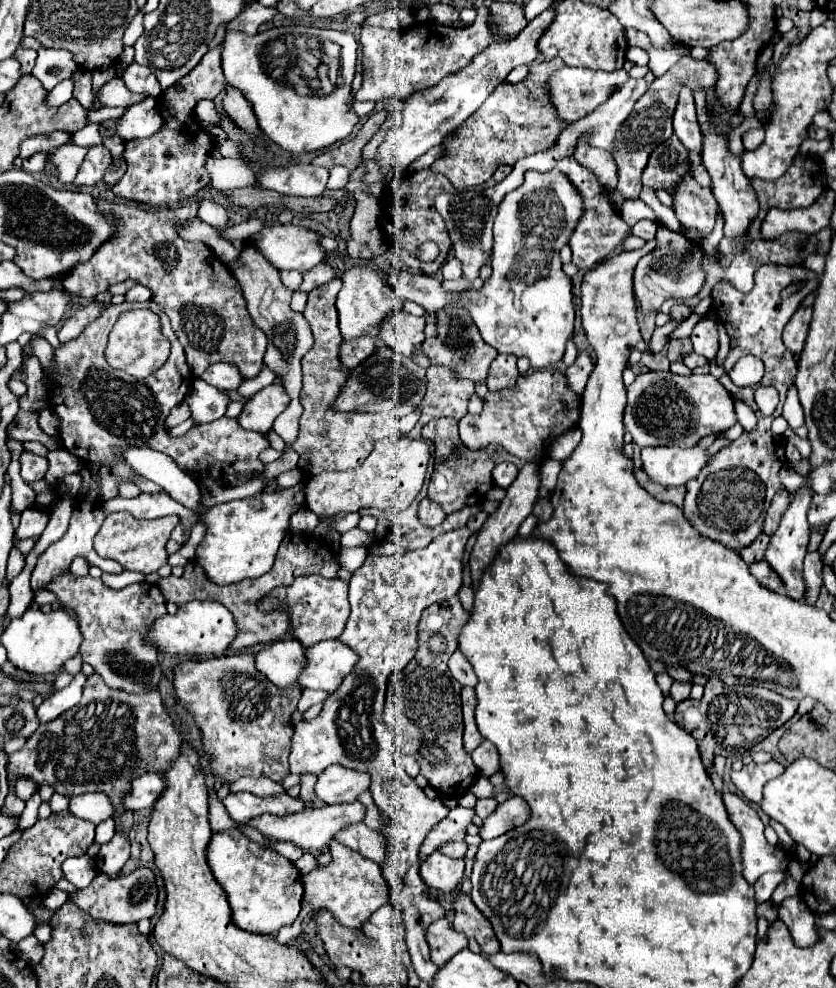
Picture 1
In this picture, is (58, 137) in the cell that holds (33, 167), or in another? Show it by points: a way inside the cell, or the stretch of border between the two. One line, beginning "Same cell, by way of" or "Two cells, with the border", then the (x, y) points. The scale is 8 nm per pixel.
Two cells, with the border (24, 160), (34, 153), (46, 152), (49, 154)

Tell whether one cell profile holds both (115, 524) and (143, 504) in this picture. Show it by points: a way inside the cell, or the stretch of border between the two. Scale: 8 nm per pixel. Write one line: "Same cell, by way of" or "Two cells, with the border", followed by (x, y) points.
Two cells, with the border (107, 516), (124, 511), (130, 512), (134, 517), (141, 520), (157, 519), (166, 515), (178, 515), (181, 523)

